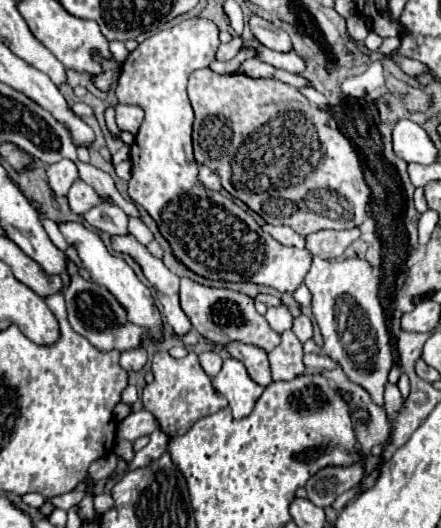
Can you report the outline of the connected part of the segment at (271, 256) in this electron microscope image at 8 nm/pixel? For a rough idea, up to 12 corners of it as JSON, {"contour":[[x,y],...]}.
{"contour":[[211,20],[143,40],[121,104],[145,110],[129,198],[207,280],[293,294],[311,252],[279,244],[197,180],[191,72]]}

